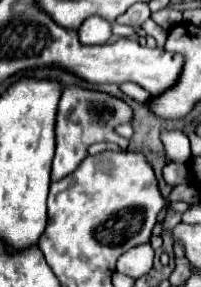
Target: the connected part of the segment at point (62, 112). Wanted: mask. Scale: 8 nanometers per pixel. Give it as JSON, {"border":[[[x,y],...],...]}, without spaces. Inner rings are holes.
{"border":[[[67,88],[61,94],[59,108],[57,108],[57,122],[55,122],[55,158],[53,158],[53,172],[51,180],[57,182],[65,176],[69,176],[79,162],[87,156],[87,148],[95,142],[115,142],[121,148],[127,148],[127,140],[113,132],[117,124],[131,120],[131,108],[109,94],[95,92],[95,90],[83,90],[83,88]]]}

